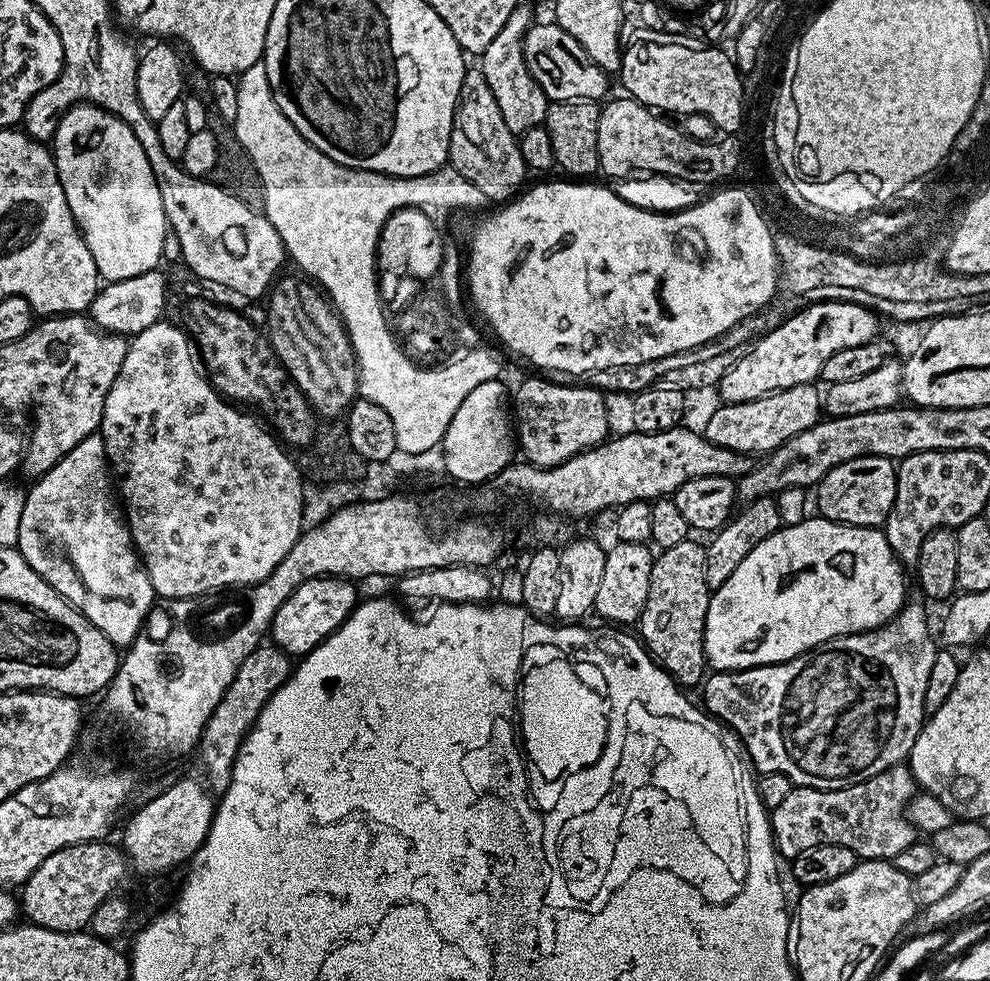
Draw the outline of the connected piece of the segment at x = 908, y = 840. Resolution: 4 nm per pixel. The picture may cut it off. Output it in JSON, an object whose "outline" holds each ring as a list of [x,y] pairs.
{"outline":[[[898,763],[866,782],[842,790],[793,787],[791,794],[770,812],[772,839],[777,853],[791,862],[815,844],[850,846],[860,860],[895,861],[906,846],[917,843],[918,833],[905,812],[917,784],[905,763]]]}

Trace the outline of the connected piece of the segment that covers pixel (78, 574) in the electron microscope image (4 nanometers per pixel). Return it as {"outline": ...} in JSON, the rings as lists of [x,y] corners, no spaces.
{"outline":[[[93,434],[78,442],[70,454],[39,477],[33,483],[36,485],[27,489],[16,544],[24,561],[58,595],[102,630],[112,644],[128,646],[141,635],[140,627],[152,608],[154,593],[125,517],[114,499],[107,459],[104,439]]]}

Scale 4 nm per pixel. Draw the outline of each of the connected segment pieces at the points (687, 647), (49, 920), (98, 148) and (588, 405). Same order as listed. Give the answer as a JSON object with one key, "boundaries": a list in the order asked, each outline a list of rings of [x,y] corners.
{"boundaries":[[[[689,538],[678,542],[678,546],[663,549],[653,559],[650,590],[638,621],[638,636],[645,649],[680,686],[699,685],[706,676],[704,631],[712,592],[706,586],[704,549],[703,543]]],[[[85,842],[82,844],[70,844],[67,848],[58,850],[30,874],[30,878],[24,881],[22,891],[22,912],[24,912],[31,923],[37,924],[39,928],[49,928],[55,932],[79,932],[87,929],[92,922],[94,910],[102,906],[102,898],[113,895],[120,884],[120,879],[126,872],[126,856],[119,847],[116,848],[109,842]]],[[[73,104],[60,120],[58,130],[50,141],[50,151],[56,162],[56,173],[62,182],[66,202],[70,206],[70,214],[76,219],[76,226],[94,258],[101,281],[125,280],[153,271],[159,265],[156,263],[161,263],[163,240],[168,228],[162,206],[165,193],[156,183],[156,175],[142,146],[138,146],[138,138],[134,138],[134,130],[104,108],[94,104]]],[[[542,378],[524,380],[514,392],[514,440],[525,461],[538,468],[553,468],[587,448],[609,439],[605,397],[592,388],[548,384]]]]}

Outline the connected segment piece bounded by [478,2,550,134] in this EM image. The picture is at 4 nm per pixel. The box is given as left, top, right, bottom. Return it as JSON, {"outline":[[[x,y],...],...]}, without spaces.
{"outline":[[[524,2],[517,3],[506,26],[498,30],[494,42],[490,42],[490,46],[486,46],[486,50],[479,57],[478,70],[486,78],[491,92],[494,93],[494,98],[498,98],[498,110],[502,110],[502,118],[506,118],[506,126],[510,126],[510,130],[517,134],[541,127],[550,103],[542,86],[534,82],[524,57],[524,36],[533,23],[534,17],[531,10],[524,5]]]}

